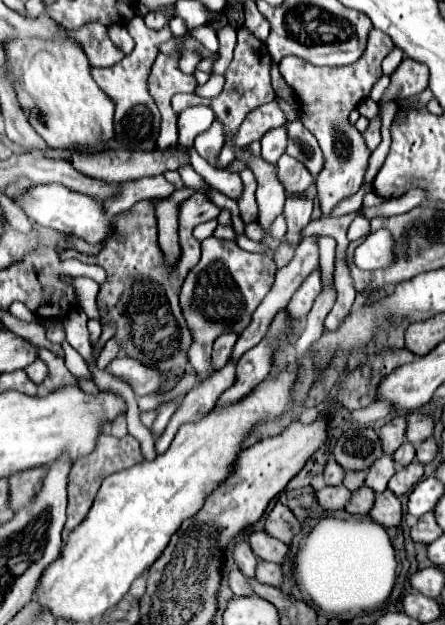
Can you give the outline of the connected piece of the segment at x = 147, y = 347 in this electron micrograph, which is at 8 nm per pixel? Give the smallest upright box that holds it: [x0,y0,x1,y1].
[60,193,218,391]

